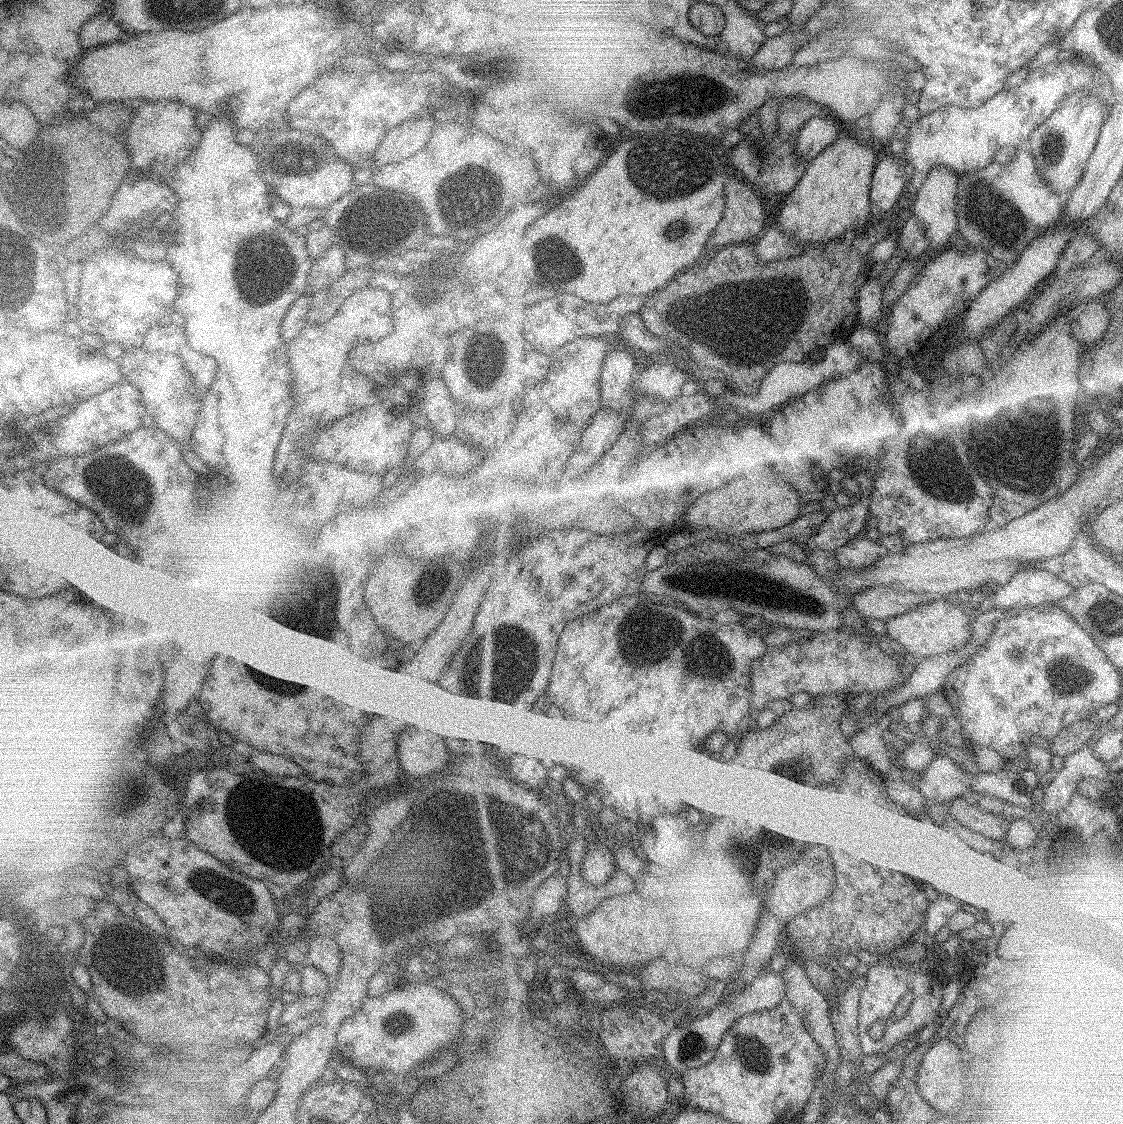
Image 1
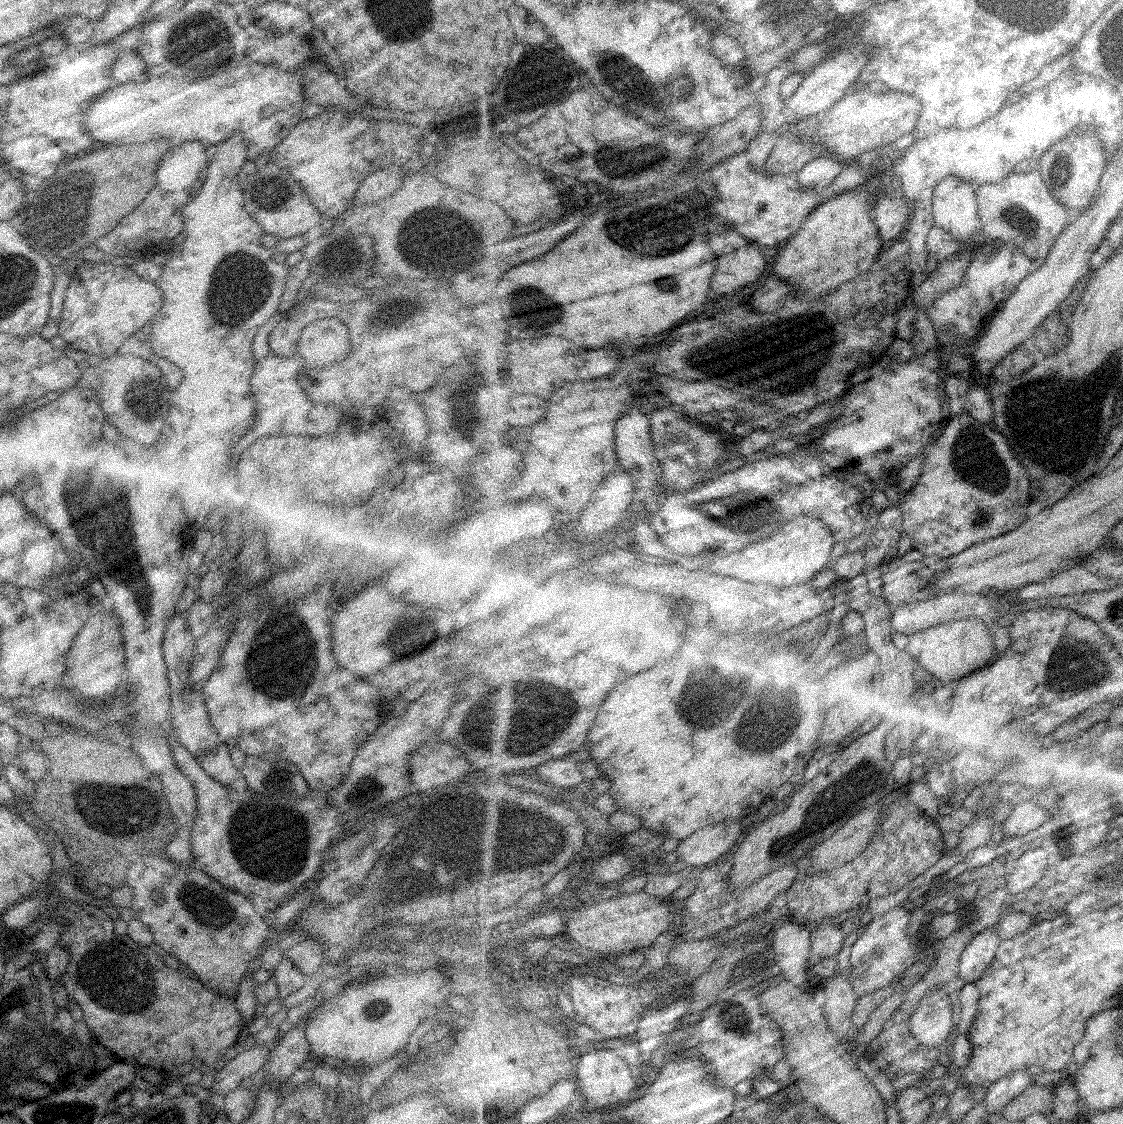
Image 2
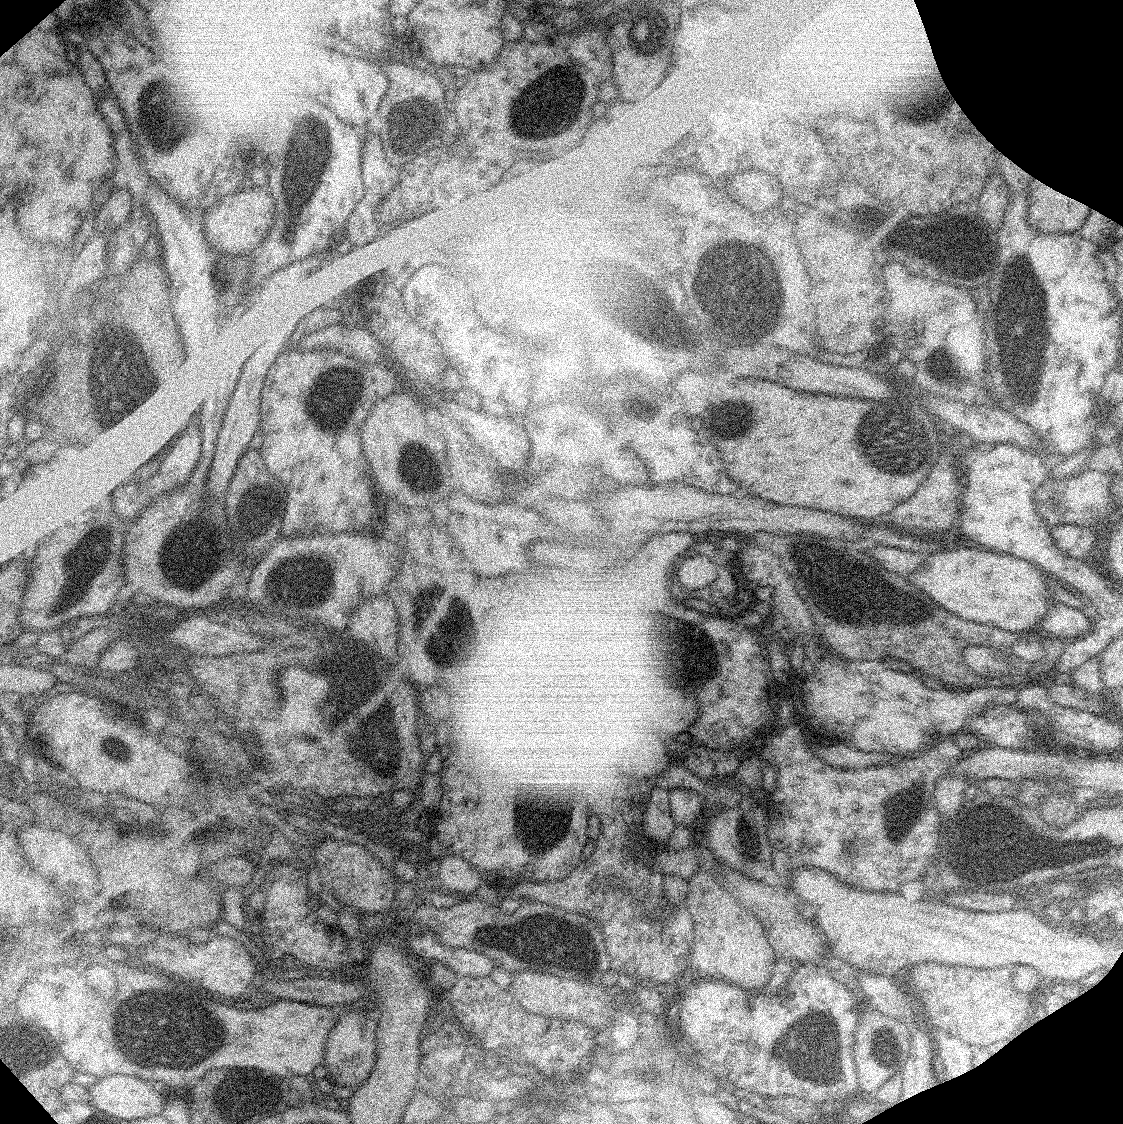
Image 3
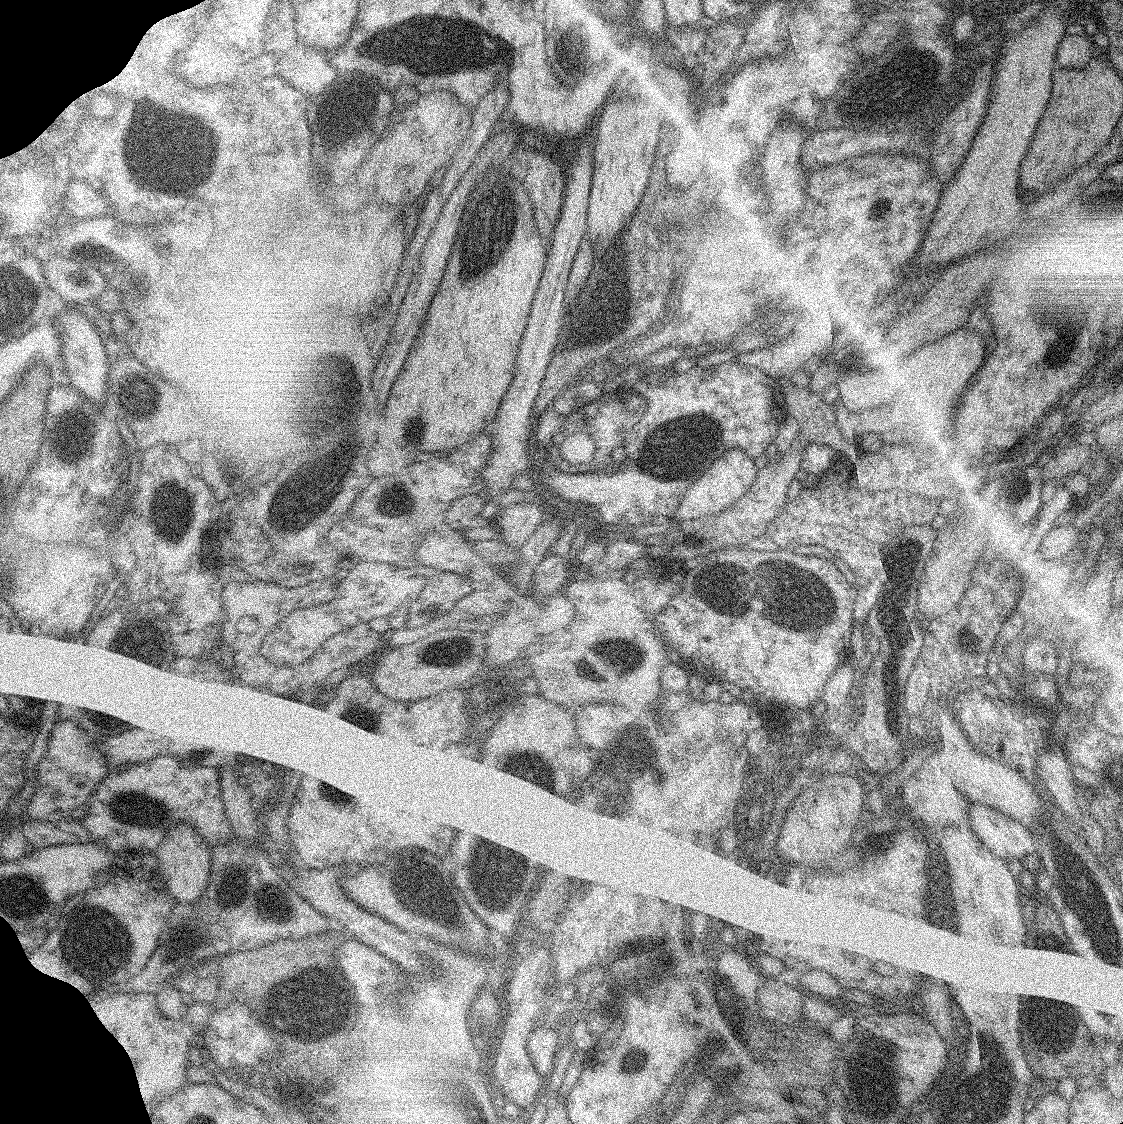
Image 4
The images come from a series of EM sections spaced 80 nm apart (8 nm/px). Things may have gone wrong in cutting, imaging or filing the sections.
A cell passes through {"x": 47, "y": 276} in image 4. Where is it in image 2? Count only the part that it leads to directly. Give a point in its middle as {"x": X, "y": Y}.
{"x": 289, "y": 53}

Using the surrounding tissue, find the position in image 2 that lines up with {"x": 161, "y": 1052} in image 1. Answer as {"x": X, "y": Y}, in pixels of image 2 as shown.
{"x": 142, "y": 1067}

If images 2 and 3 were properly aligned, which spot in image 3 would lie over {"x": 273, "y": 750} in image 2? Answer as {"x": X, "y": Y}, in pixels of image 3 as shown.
{"x": 275, "y": 471}

